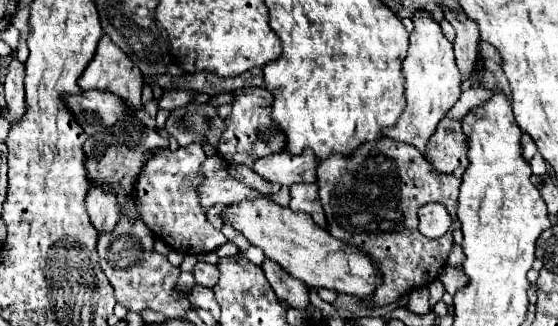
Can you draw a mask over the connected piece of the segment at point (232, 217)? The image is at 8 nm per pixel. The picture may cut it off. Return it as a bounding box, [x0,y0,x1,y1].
[220,197,376,299]

